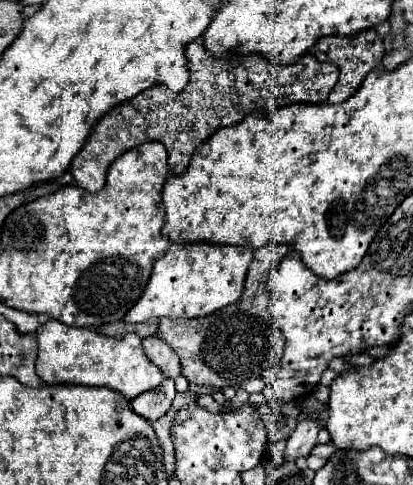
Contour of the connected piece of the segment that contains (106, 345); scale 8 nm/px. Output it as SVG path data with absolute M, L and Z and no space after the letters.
M47 321L37 329L39 355L37 355L37 375L47 385L89 385L89 387L109 387L121 393L127 401L135 399L143 391L155 389L163 377L159 369L149 365L145 353L141 353L141 337L133 333L117 339L95 333L93 329L77 329L61 325L59 321Z

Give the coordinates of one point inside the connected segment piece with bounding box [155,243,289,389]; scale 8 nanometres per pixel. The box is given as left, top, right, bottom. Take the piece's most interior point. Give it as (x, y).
(234, 344)

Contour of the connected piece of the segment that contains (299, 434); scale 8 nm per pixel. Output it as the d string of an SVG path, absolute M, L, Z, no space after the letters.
M305 419L301 421L291 437L287 439L287 449L285 449L285 459L287 461L297 461L299 457L307 457L311 449L317 445L317 433L323 429L323 423L317 419Z

